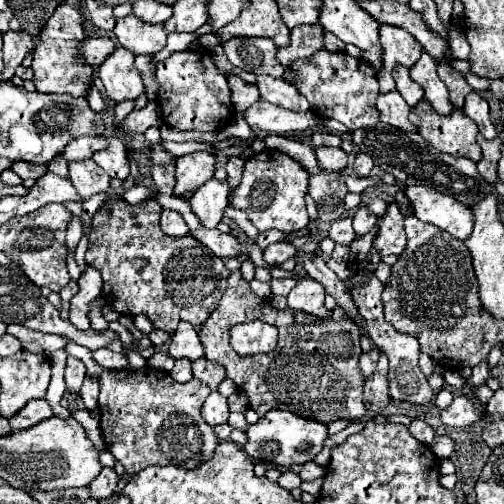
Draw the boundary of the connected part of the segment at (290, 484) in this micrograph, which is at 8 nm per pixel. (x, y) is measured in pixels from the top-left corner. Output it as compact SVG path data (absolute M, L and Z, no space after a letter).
M284 472L284 474L280 476L278 484L280 484L282 488L286 488L286 490L294 490L294 488L298 488L298 486L302 484L302 478L300 478L296 472Z

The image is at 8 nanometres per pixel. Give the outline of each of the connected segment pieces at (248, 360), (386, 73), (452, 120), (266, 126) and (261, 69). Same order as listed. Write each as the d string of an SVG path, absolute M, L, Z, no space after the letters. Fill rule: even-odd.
M240 270L230 272L224 296L212 316L202 324L200 342L206 360L224 366L226 378L248 396L250 408L256 410L260 418L274 408L288 410L320 424L330 424L334 420L360 420L366 414L362 402L364 378L358 370L358 358L362 354L360 328L339 306L334 308L332 318L324 318L324 322L300 310L276 310L268 300L252 293L248 282L238 282L237 279L243 279ZM250 320L264 320L280 330L276 350L258 356L238 356L232 350L228 330L234 324Z
M380 24L380 48L384 52L384 66L378 74L380 92L390 92L394 90L394 80L390 76L392 70L398 64L410 68L420 58L422 46L406 30Z
M422 100L412 108L410 122L418 128L424 140L432 142L438 150L454 156L466 156L474 162L482 158L482 150L476 142L476 124L462 112L462 108L454 106L452 114L436 114L436 110Z
M264 100L256 102L248 110L242 112L244 120L250 128L258 128L270 134L284 134L284 132L300 132L308 128L316 128L316 116L312 112L292 112Z
M230 38L222 42L226 58L252 74L270 74L280 78L284 66L276 62L276 46L268 38Z

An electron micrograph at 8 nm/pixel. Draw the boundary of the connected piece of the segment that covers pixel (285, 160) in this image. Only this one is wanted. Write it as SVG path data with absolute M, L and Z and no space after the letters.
M264 150L246 160L244 176L240 186L230 192L230 204L236 210L244 210L250 222L260 230L282 230L282 232L298 232L308 226L306 212L306 190L308 190L308 172L292 160L288 154L278 150Z

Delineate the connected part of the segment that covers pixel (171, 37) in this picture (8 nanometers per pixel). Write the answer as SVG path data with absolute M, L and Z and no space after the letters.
M206 23L201 26L197 32L192 33L170 33L167 38L167 44L153 57L153 64L156 65L158 62L168 58L174 52L187 50L189 45L200 36L209 34L212 32L211 26Z

